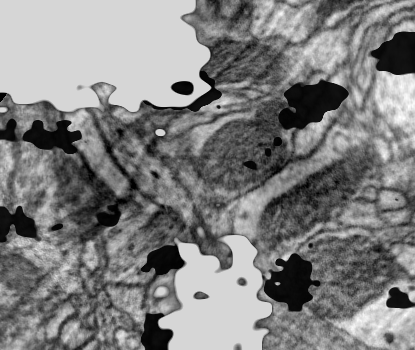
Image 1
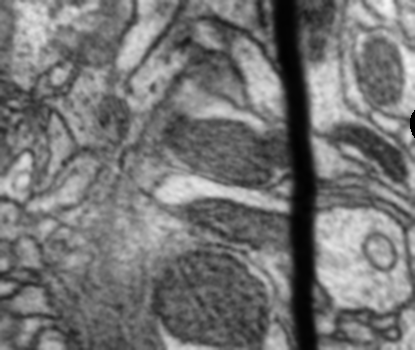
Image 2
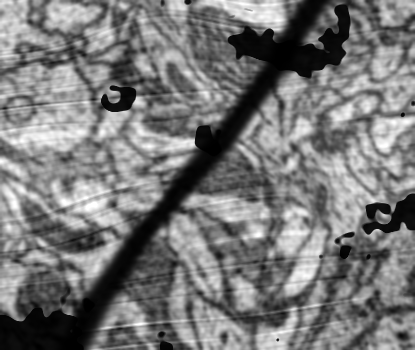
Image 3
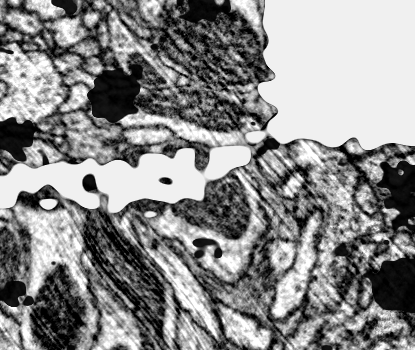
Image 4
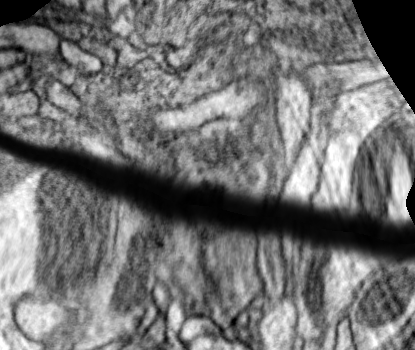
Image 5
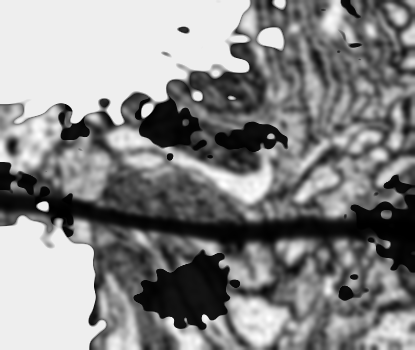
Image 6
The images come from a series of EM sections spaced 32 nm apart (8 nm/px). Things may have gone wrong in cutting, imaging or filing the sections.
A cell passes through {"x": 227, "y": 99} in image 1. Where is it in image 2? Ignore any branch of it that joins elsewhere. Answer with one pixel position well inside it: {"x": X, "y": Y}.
{"x": 263, "y": 88}

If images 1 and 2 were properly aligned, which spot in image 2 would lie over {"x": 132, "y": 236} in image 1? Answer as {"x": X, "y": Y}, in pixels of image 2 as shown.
{"x": 94, "y": 92}

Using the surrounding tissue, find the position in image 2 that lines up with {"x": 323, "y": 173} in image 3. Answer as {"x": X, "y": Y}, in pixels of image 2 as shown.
{"x": 97, "y": 136}

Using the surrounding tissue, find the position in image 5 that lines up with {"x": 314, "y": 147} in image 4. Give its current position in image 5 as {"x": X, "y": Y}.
{"x": 96, "y": 139}

